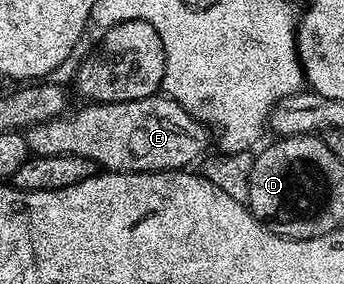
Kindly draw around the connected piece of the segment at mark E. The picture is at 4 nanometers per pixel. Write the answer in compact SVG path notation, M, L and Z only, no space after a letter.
M164 93L143 97L139 101L90 102L81 106L85 107L79 108L78 111L70 110L51 121L36 123L34 127L28 128L24 136L30 152L47 157L87 157L107 171L180 171L193 165L209 147L210 132L206 124L199 122L191 113L187 113L187 109L183 109L183 105L179 105Z

